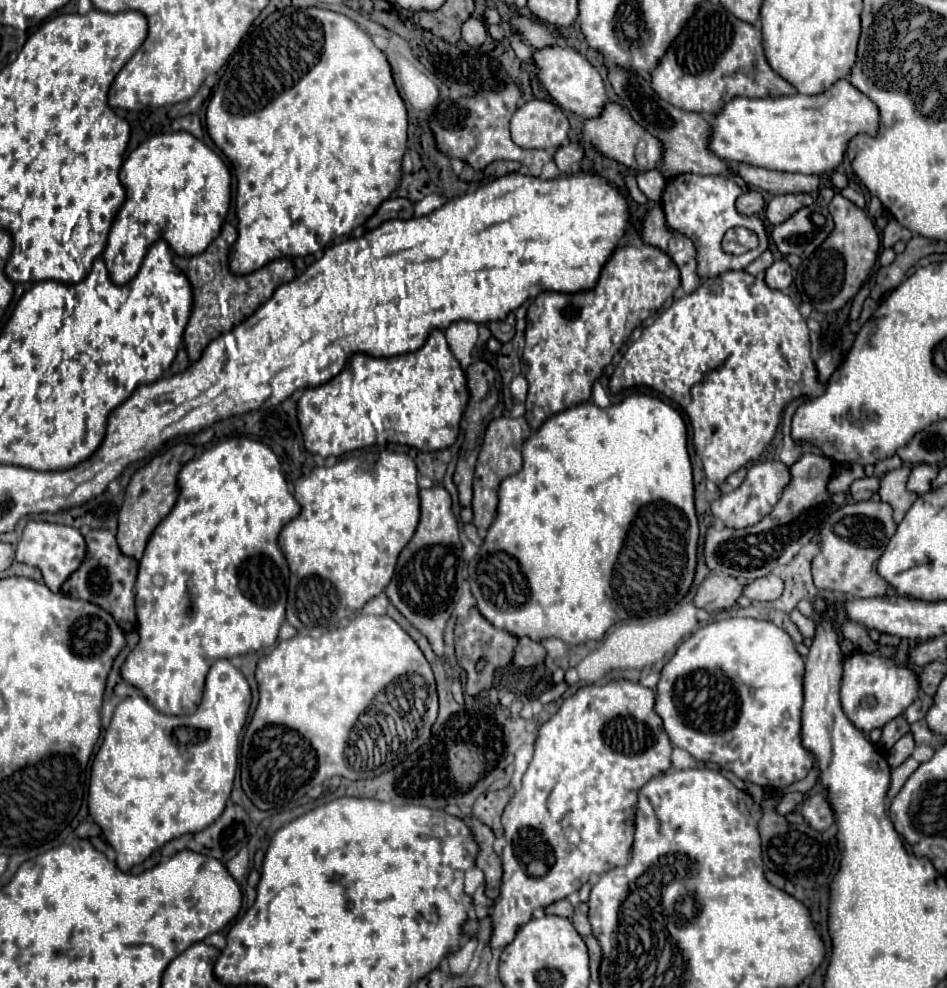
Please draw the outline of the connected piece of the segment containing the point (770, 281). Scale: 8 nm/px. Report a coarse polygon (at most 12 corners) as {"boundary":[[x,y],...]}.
{"boundary":[[785,260],[765,270],[765,284],[785,290],[791,284],[791,268]]}

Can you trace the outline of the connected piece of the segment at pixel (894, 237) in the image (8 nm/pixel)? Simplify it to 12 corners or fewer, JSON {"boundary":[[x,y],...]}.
{"boundary":[[891,220],[883,230],[883,246],[907,242],[911,232],[897,220]]}

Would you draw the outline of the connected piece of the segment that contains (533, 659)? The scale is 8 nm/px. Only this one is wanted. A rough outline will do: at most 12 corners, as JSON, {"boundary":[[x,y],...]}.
{"boundary":[[521,638],[513,664],[537,666],[547,650],[531,638]]}

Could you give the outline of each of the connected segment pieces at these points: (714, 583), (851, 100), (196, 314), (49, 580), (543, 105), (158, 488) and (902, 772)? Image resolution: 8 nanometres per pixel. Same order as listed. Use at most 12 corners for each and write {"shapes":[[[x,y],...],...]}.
{"shapes":[[[709,576],[695,606],[707,612],[737,604],[747,582]],[[849,80],[817,96],[733,98],[709,148],[833,172],[879,110]],[[225,224],[183,264],[193,286],[185,328],[191,362],[295,278],[287,258],[253,274],[227,268]],[[29,520],[15,560],[41,570],[51,592],[81,566],[77,528]],[[529,100],[511,118],[521,148],[557,148],[569,122],[553,102]],[[179,442],[139,468],[125,490],[117,542],[141,560],[177,502],[195,456]],[[907,758],[891,772],[887,802],[897,796],[905,780],[915,772],[917,764]]]}

